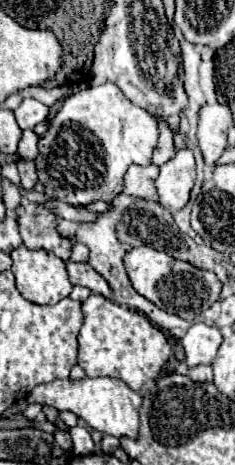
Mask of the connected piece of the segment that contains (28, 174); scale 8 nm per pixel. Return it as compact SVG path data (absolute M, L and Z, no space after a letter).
M17 154L17 170L19 170L19 176L21 176L21 184L31 190L37 182L37 174L35 174L35 162L33 160L19 160L19 154Z

